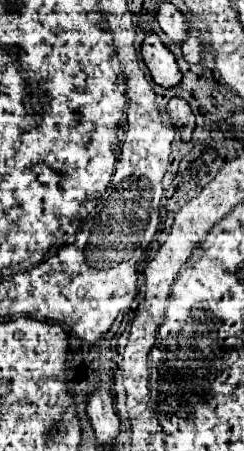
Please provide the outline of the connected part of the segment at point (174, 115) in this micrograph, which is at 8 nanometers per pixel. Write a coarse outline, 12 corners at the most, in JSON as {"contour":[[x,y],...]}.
{"contour":[[171,98],[169,116],[185,142],[195,130],[195,114],[183,98]]}

